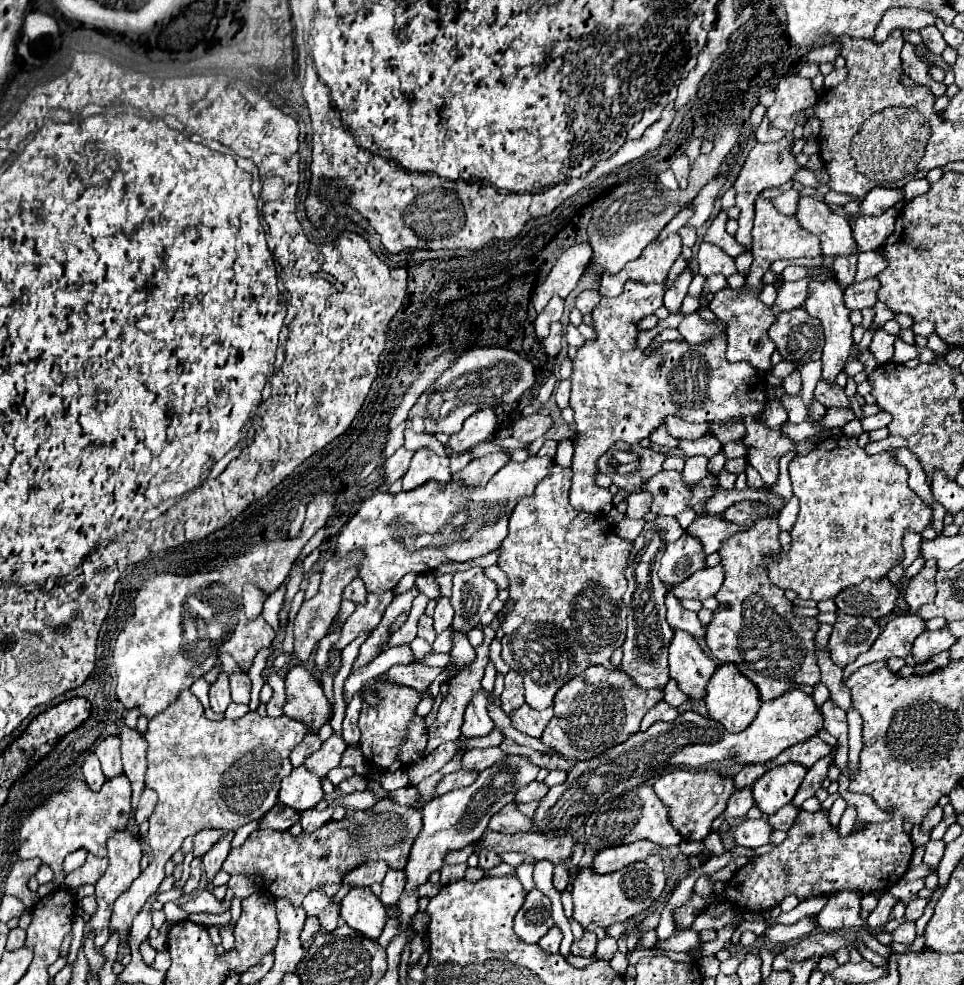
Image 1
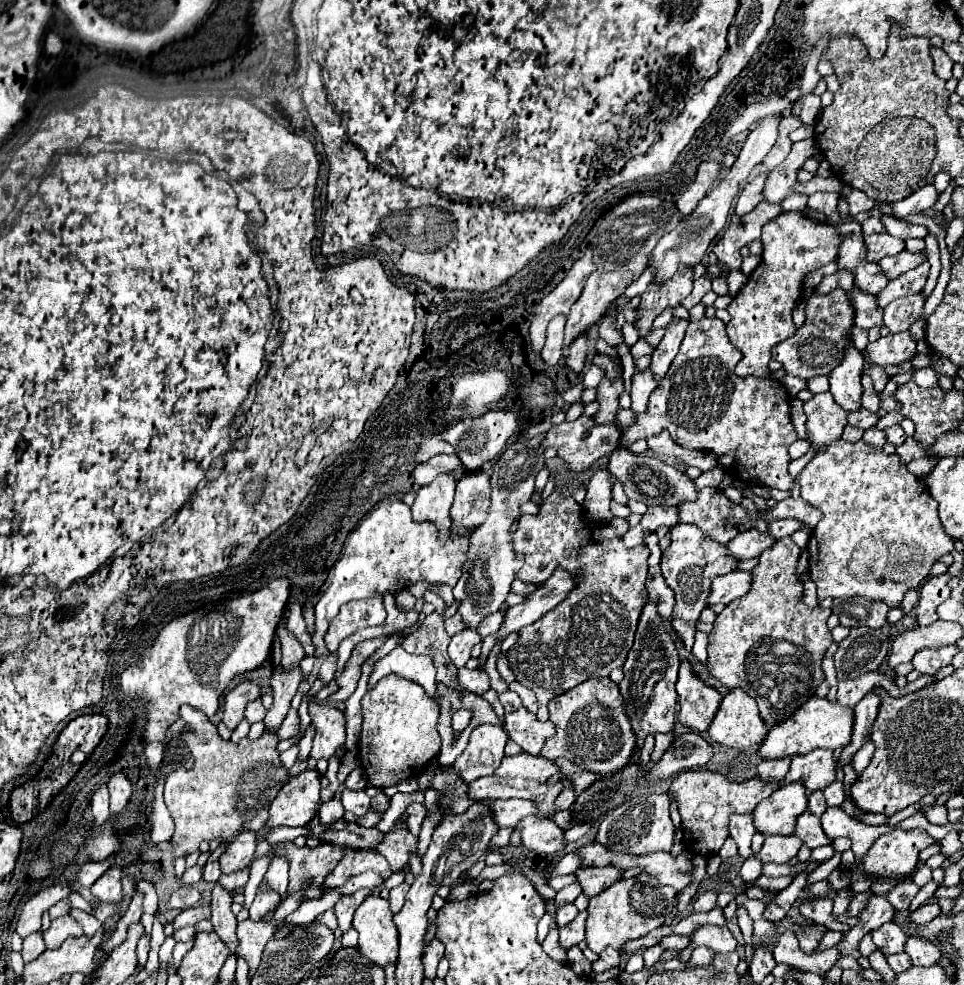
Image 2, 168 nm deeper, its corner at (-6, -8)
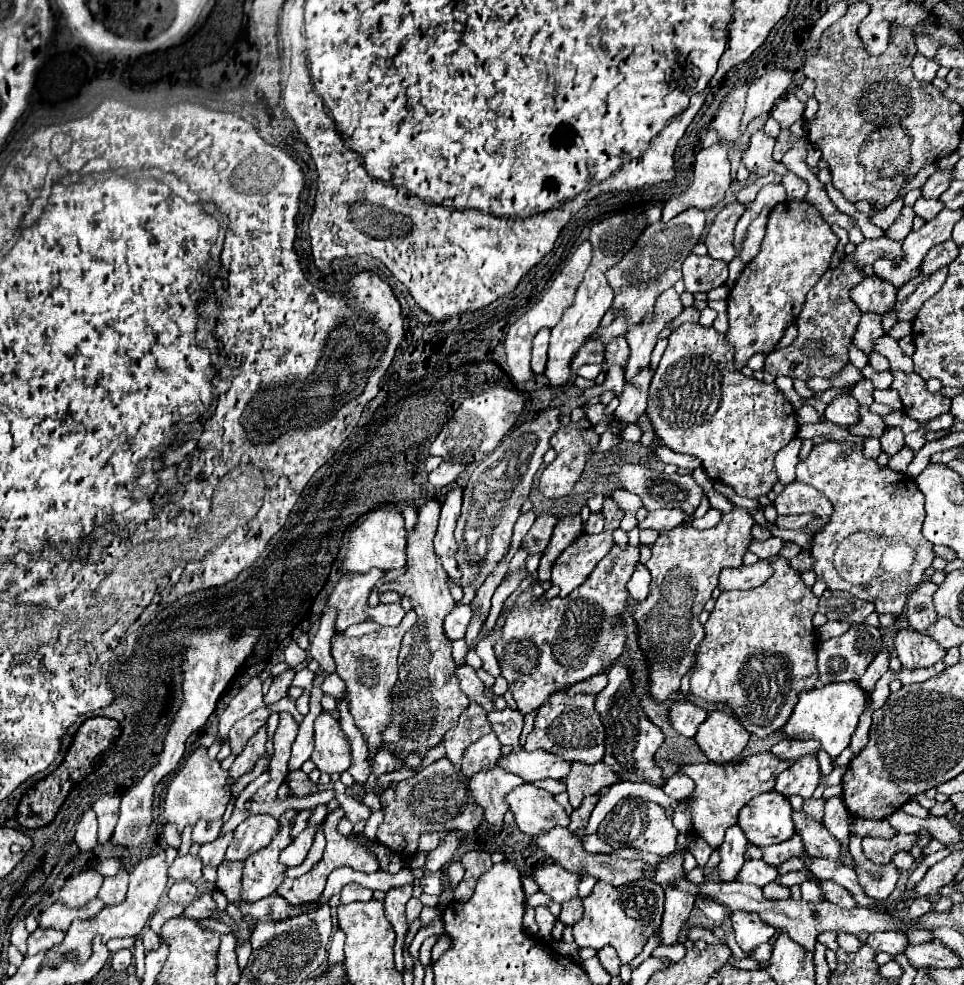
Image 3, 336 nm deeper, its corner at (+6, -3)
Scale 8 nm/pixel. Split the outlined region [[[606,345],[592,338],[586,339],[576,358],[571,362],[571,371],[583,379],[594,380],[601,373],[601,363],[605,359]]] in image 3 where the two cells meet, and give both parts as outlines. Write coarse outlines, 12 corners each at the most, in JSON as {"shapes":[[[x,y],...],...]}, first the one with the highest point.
{"shapes":[[[592,338],[586,339],[571,371],[583,365],[601,365],[606,345]],[[583,365],[574,375],[594,380],[601,373],[601,365]]]}

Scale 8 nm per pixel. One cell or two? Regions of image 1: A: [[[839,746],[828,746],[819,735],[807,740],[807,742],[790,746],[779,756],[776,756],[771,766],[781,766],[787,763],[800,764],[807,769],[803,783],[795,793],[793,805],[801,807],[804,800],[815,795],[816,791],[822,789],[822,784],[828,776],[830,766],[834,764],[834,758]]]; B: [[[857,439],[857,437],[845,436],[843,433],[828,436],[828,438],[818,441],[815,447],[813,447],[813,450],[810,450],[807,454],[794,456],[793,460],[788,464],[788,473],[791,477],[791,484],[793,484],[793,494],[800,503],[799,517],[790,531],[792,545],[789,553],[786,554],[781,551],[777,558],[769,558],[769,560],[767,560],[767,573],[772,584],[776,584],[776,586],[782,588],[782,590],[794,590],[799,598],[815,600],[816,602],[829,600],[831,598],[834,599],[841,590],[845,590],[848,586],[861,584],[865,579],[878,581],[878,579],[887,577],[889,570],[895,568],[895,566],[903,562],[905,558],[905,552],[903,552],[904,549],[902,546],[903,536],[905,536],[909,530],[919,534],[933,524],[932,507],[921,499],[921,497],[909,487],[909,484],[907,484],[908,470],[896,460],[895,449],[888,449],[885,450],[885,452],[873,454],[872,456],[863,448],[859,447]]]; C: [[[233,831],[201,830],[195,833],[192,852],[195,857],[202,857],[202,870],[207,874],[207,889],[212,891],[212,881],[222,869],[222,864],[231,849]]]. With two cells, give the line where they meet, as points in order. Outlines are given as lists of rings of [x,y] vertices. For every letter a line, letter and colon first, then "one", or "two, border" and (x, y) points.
A: two, border (832, 748), (824, 757), (818, 759), (807, 769)
B: one
C: two, border (224, 832), (223, 837), (201, 856)

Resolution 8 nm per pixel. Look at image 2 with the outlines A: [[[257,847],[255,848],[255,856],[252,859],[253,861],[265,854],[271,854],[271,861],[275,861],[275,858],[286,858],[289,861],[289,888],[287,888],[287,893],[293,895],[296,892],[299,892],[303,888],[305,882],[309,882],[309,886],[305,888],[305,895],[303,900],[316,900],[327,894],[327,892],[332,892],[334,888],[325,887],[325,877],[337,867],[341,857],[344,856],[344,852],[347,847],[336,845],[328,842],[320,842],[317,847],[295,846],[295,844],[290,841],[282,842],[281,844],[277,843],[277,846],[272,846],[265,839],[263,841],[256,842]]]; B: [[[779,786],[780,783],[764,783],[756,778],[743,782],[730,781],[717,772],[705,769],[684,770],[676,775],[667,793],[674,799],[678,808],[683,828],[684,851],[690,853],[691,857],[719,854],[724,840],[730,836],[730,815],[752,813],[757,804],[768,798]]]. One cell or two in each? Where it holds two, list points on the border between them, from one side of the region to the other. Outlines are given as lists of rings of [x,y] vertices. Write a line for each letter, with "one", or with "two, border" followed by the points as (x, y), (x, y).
A: one
B: one

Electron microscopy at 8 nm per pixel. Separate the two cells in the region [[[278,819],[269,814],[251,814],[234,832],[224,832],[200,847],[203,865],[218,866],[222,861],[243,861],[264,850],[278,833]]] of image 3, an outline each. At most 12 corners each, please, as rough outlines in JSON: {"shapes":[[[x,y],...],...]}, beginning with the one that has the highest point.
{"shapes":[[[251,814],[234,831],[222,861],[243,861],[264,850],[278,819]],[[234,832],[221,833],[202,845],[203,865],[217,867],[231,844]]]}

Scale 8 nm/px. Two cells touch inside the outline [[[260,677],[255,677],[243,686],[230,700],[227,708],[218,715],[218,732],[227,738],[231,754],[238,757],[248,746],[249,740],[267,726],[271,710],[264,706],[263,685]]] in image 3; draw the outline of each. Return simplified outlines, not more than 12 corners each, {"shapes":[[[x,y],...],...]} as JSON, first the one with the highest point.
{"shapes":[[[255,677],[218,715],[218,732],[228,738],[231,727],[264,706],[263,685]],[[266,706],[231,727],[227,742],[235,758],[263,726],[271,710]]]}

